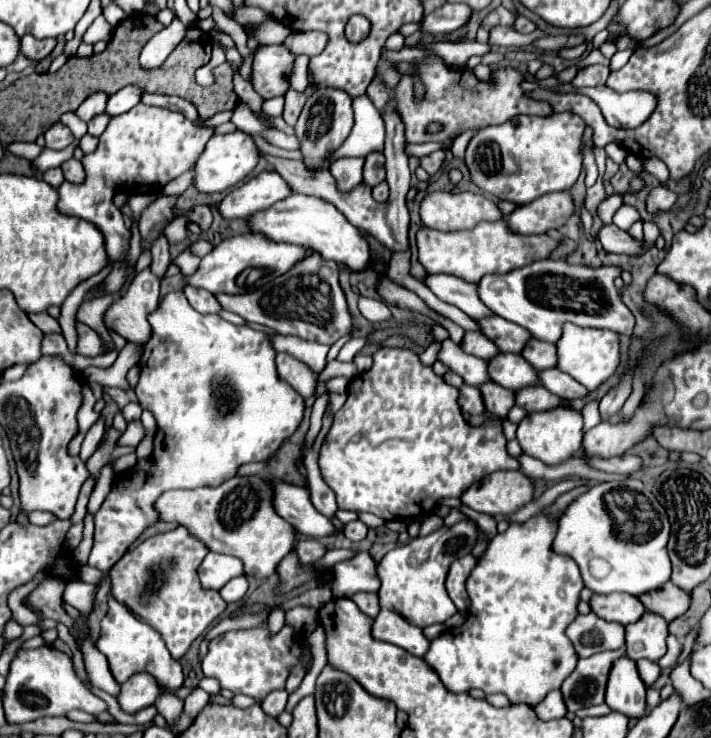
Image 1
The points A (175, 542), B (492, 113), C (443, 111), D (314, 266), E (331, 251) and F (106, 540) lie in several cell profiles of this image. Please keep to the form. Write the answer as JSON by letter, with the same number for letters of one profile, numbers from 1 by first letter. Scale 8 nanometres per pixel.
{"A":1,"B":2,"C":2,"D":3,"E":4,"F":5}

